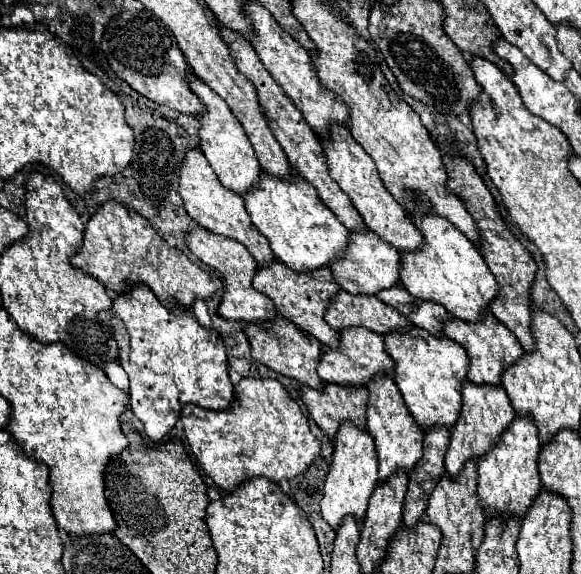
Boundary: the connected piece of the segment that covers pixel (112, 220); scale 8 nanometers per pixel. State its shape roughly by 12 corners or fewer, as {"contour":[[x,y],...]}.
{"contour":[[114,200],[86,224],[72,266],[116,294],[146,284],[190,310],[222,290]]}

